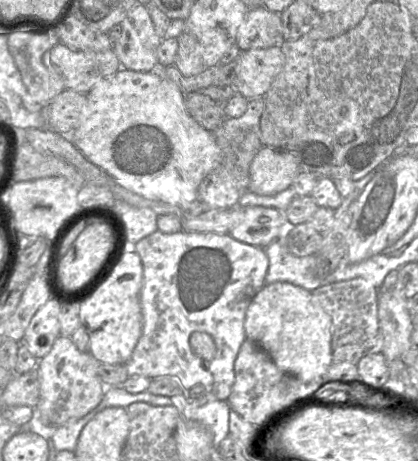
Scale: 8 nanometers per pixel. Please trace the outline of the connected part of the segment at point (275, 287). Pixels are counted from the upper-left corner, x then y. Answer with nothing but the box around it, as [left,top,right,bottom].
[245,282,333,382]

